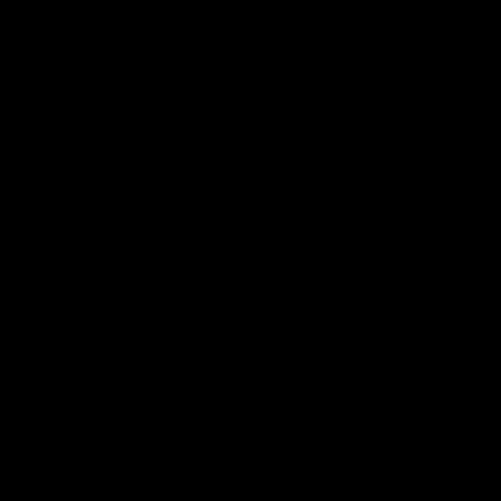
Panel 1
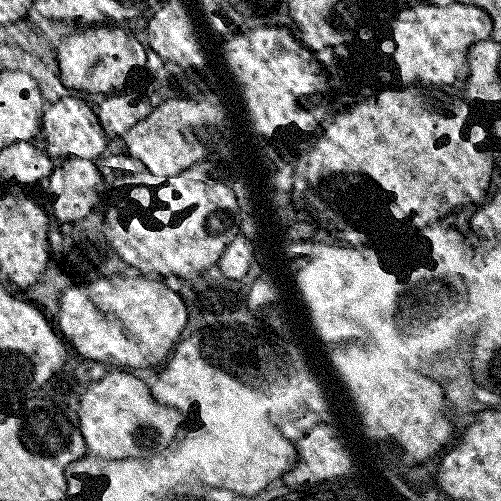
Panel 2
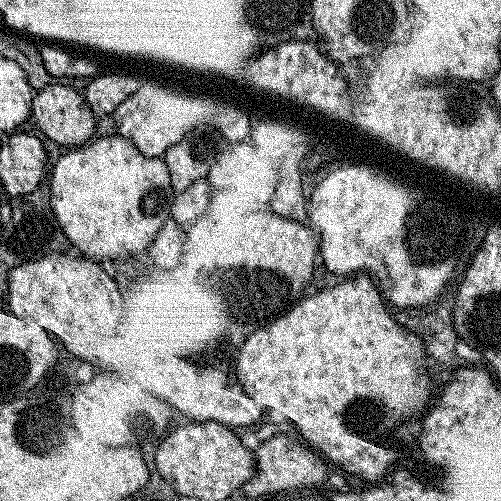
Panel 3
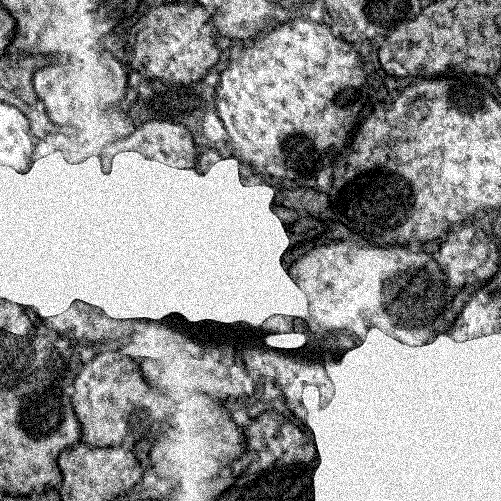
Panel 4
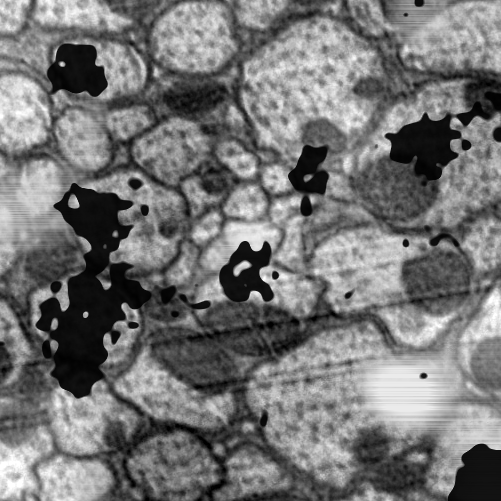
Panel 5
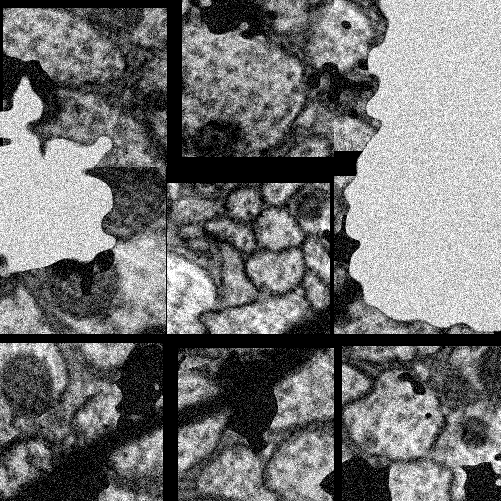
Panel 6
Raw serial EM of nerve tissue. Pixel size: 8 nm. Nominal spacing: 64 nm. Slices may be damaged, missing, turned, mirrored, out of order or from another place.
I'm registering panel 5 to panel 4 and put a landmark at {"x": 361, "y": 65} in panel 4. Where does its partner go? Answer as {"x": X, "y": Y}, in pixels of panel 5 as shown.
{"x": 382, "y": 59}

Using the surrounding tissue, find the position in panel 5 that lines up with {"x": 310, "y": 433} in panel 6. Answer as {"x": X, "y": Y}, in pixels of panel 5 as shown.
{"x": 174, "y": 432}

